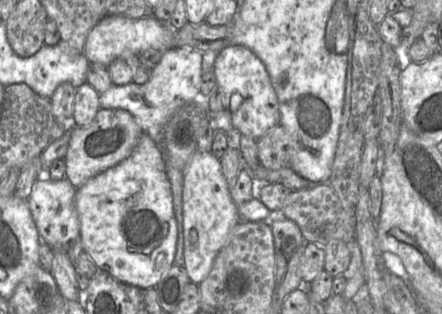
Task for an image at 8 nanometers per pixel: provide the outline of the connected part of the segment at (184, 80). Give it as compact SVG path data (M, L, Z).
M174 47L162 53L161 60L151 70L149 80L143 84L134 82L125 85L112 84L100 94L101 109L124 109L132 114L142 131L162 147L162 132L173 113L186 102L191 102L200 93L203 52L193 47Z

